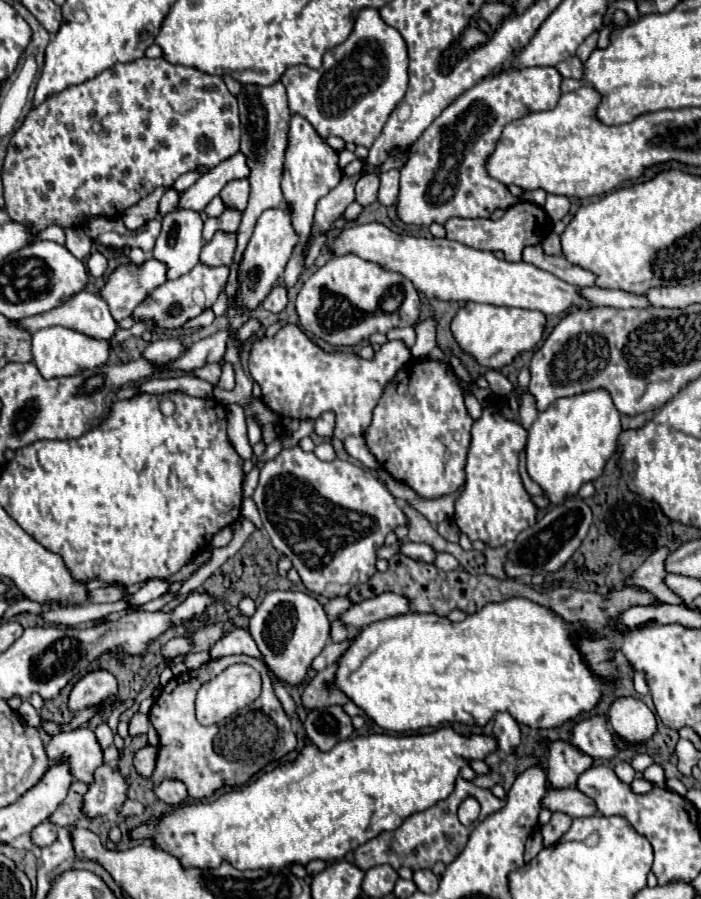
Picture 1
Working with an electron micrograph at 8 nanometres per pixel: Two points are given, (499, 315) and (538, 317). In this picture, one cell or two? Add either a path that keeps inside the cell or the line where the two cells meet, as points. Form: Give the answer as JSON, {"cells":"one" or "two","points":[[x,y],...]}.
{"cells":"one","points":[[518,331]]}

